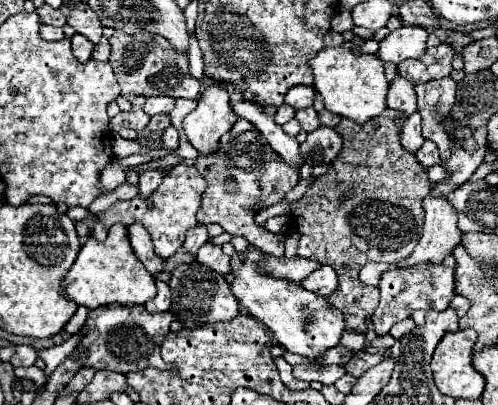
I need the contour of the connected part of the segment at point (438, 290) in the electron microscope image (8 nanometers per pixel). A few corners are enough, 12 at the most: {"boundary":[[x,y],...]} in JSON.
{"boundary":[[454,258],[382,274],[378,336],[414,310],[446,310]]}

